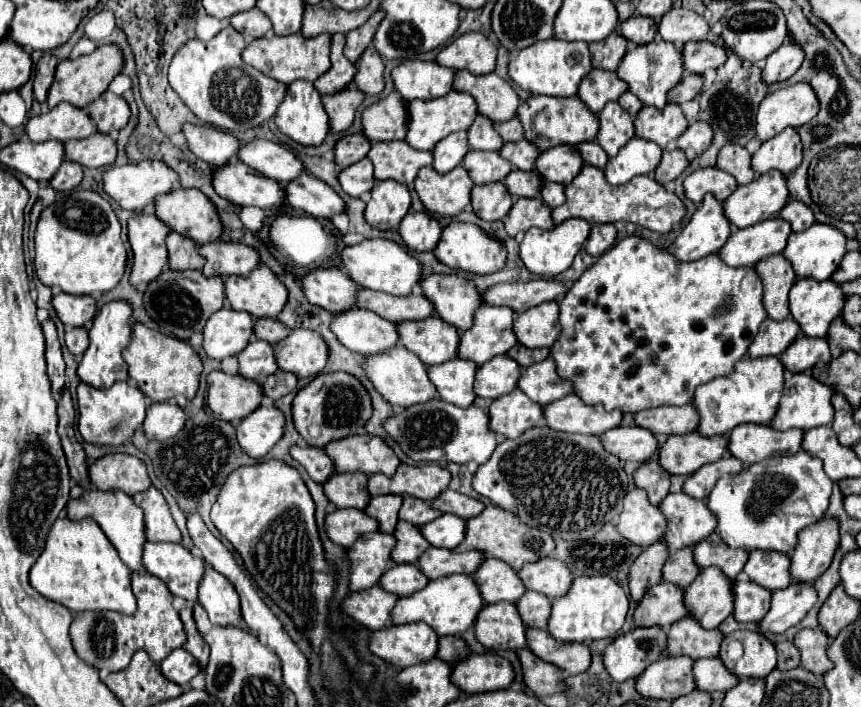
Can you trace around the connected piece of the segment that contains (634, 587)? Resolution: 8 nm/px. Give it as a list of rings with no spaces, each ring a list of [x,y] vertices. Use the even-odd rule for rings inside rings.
[[[658,540],[656,544],[642,550],[638,560],[630,568],[630,596],[638,602],[648,588],[654,584],[660,584],[660,568],[664,566],[664,560],[668,560],[668,548],[664,548],[664,540]]]

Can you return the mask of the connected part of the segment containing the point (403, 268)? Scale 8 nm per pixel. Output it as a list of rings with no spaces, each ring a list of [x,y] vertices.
[[[386,238],[364,240],[360,244],[346,246],[342,252],[342,264],[350,272],[350,278],[356,280],[362,288],[380,290],[380,292],[394,294],[394,296],[412,294],[420,286],[420,280],[424,278],[422,264],[412,254],[408,254],[404,246],[392,240],[386,240]]]

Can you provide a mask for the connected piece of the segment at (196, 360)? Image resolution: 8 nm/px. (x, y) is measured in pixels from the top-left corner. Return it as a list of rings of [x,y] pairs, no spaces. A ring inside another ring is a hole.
[[[134,324],[132,326],[132,342],[130,346],[124,350],[124,360],[128,364],[128,370],[130,370],[130,378],[136,380],[138,388],[148,396],[152,398],[152,404],[158,404],[158,402],[172,402],[176,400],[176,396],[184,396],[186,400],[192,400],[198,392],[198,386],[200,386],[200,374],[204,370],[202,366],[202,360],[200,356],[192,350],[192,346],[188,342],[182,342],[174,336],[168,336],[168,334],[162,334],[162,332],[156,332],[156,330],[150,330],[146,328],[144,324]]]

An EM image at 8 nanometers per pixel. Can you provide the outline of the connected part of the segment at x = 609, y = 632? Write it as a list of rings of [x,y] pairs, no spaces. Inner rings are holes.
[[[580,576],[574,580],[566,596],[552,600],[548,632],[560,642],[590,642],[614,638],[628,614],[628,596],[624,588],[610,576]]]

